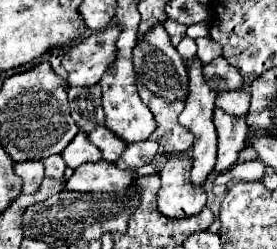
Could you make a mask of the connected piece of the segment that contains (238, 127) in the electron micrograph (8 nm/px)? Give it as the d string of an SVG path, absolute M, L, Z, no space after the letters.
M214 110L214 124L218 132L218 160L216 172L226 172L238 158L246 144L248 126L244 116L230 116L224 110Z

